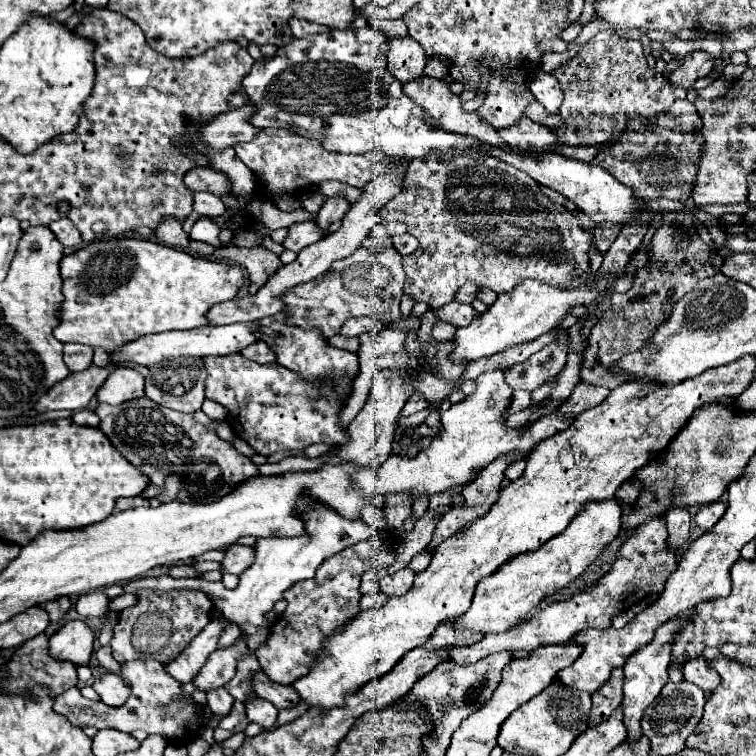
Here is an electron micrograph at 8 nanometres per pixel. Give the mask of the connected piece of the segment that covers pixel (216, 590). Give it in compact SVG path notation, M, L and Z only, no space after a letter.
M304 494L298 498L296 502L296 510L294 514L302 520L304 524L304 534L302 536L268 536L268 538L258 538L256 546L254 546L254 562L250 568L246 568L238 578L240 584L236 590L226 590L222 586L222 582L208 582L204 578L172 578L172 576L156 576L156 578L138 578L134 582L130 582L132 588L148 588L148 590L174 590L174 586L180 588L188 588L188 590L202 590L204 594L208 594L208 598L212 598L214 606L222 610L224 618L230 624L240 626L242 630L242 638L248 640L248 658L242 658L238 662L238 672L236 676L228 682L228 686L224 686L234 700L246 702L252 694L252 676L256 672L262 672L262 666L256 658L256 650L260 646L266 644L268 636L270 636L270 622L266 618L266 614L274 608L274 604L278 600L284 598L284 592L288 588L292 588L296 582L300 580L308 580L314 578L316 568L328 560L330 556L338 554L340 550L356 544L366 538L376 536L376 530L372 530L362 518L358 520L350 520L340 516L334 508L330 508L328 504L316 500L310 494Z

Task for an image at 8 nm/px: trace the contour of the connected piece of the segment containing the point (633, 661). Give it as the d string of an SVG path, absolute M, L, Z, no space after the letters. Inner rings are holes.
M696 608L678 614L670 622L664 622L664 626L660 626L656 630L654 640L644 650L638 650L636 654L632 654L632 658L628 658L628 662L624 666L624 676L626 678L624 678L624 702L622 702L624 718L626 718L626 728L628 728L628 738L640 738L640 734L642 734L642 730L640 730L640 718L642 718L644 710L660 694L662 686L668 682L668 666L672 662L672 642L674 642L674 636L682 630L682 626L694 614L696 614Z

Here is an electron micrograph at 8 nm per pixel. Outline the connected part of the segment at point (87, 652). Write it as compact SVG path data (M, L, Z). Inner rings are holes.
M80 620L68 622L50 640L50 656L58 662L72 662L74 666L88 666L92 656L94 632Z

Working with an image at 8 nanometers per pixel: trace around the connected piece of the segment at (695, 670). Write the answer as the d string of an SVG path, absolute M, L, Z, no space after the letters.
M692 658L684 664L682 668L684 672L684 680L696 684L698 688L702 688L704 692L714 692L716 686L720 684L720 676L716 674L716 670L712 670L706 662L706 658Z

